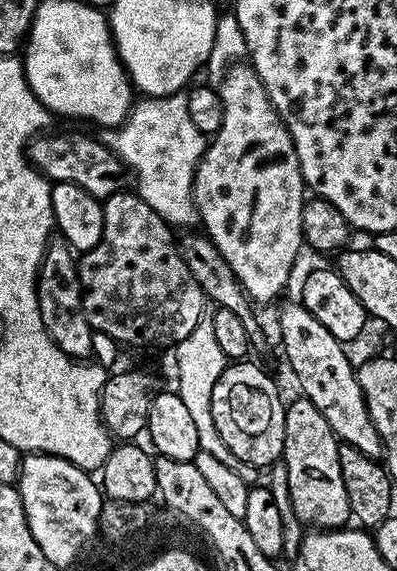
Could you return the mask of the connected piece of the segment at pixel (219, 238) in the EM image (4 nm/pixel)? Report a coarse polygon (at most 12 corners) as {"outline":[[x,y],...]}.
{"outline":[[249,62],[194,175],[205,234],[255,304],[302,242],[300,161]]}

